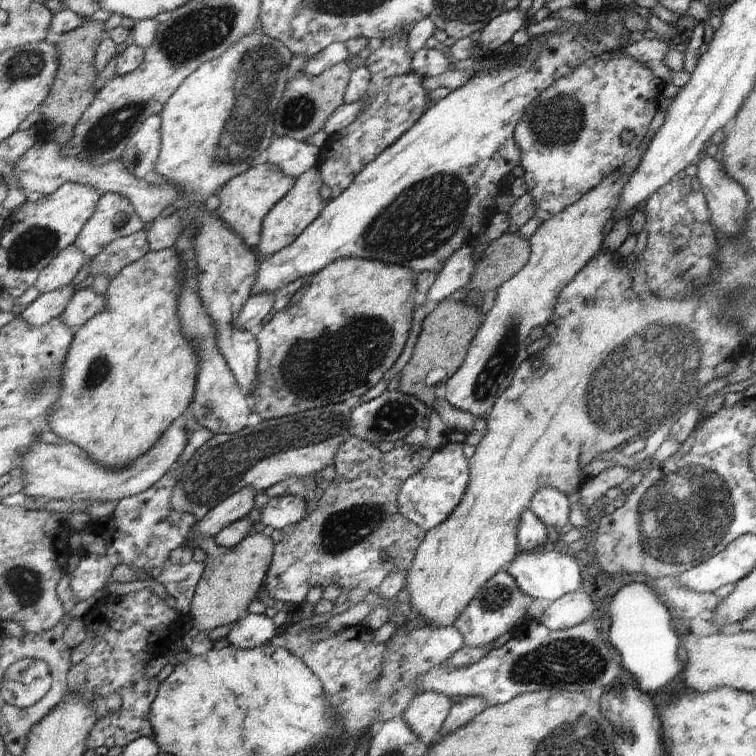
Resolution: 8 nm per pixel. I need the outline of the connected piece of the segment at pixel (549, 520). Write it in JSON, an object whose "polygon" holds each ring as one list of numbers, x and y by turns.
{"polygon":[[551,485,541,487,533,497,530,509,547,525,563,528,569,524,571,500,564,492]]}

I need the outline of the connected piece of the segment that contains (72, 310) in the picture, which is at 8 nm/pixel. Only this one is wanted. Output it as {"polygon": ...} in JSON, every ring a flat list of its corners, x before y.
{"polygon":[[84,284,77,289,61,318,76,332,94,316,105,312,107,301,107,292,97,294,91,286]]}

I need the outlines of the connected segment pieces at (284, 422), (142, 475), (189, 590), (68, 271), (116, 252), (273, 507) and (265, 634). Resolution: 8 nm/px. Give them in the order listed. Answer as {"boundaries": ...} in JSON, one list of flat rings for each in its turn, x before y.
{"boundaries":[[[347,402,345,404,335,403,318,409,309,409,296,415,269,421,262,420,258,425,245,427,243,431,238,433,214,435,192,454,191,460,185,465,182,477,173,493,172,505,178,511,193,514,200,521,209,514,212,508,245,487,255,487,259,492,265,492,268,488,291,477,313,477,315,472,323,472,325,468,334,466,337,451,349,437,353,436,351,431,352,417,345,418,343,413,329,408,353,410,351,406,347,406]],[[173,424,161,436,151,450,141,455,135,464,122,469,114,469,99,464,89,453,73,443,51,444,37,441,22,457,19,471,24,472,23,492,37,499,57,499,64,501,119,502,127,497,137,496,149,490,173,468,173,464,183,454,191,435,183,425]],[[190,562,178,565,168,564,155,580,164,585,167,593,175,600,175,610,184,615,191,612,192,600,196,593,197,585,206,571,205,562]],[[76,243,64,248,55,260,41,271,40,278,35,284,39,294,47,294,71,285,77,276,77,272,81,270,81,266,87,260,88,256]],[[145,229,118,238,92,260,91,277,107,274,113,280,125,267,141,260,149,251,148,232]],[[287,495,281,498,273,497,260,510,261,524,266,531,277,529,281,532,299,524,307,517,307,500,300,496]],[[250,612,243,619,233,623,233,630,228,636,230,644,242,649,252,649,269,642,277,635,277,626,269,613]]]}

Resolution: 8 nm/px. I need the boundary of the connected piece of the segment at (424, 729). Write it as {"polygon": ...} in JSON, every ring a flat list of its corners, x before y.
{"polygon":[[425,691,412,700,402,716,419,736,422,746,428,748,440,736,453,705,446,694]]}

